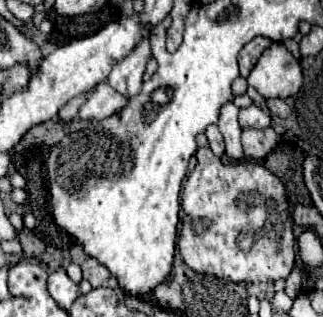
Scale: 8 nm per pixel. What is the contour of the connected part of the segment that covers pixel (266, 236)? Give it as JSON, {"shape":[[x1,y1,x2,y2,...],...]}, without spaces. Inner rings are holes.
{"shape":[[199,148,197,166,181,190,181,206,185,214,177,246,181,258,193,272,251,284,275,282,289,276,295,262,295,236,287,194,283,182,267,168,253,162,225,166,219,156,211,152,211,148]]}

